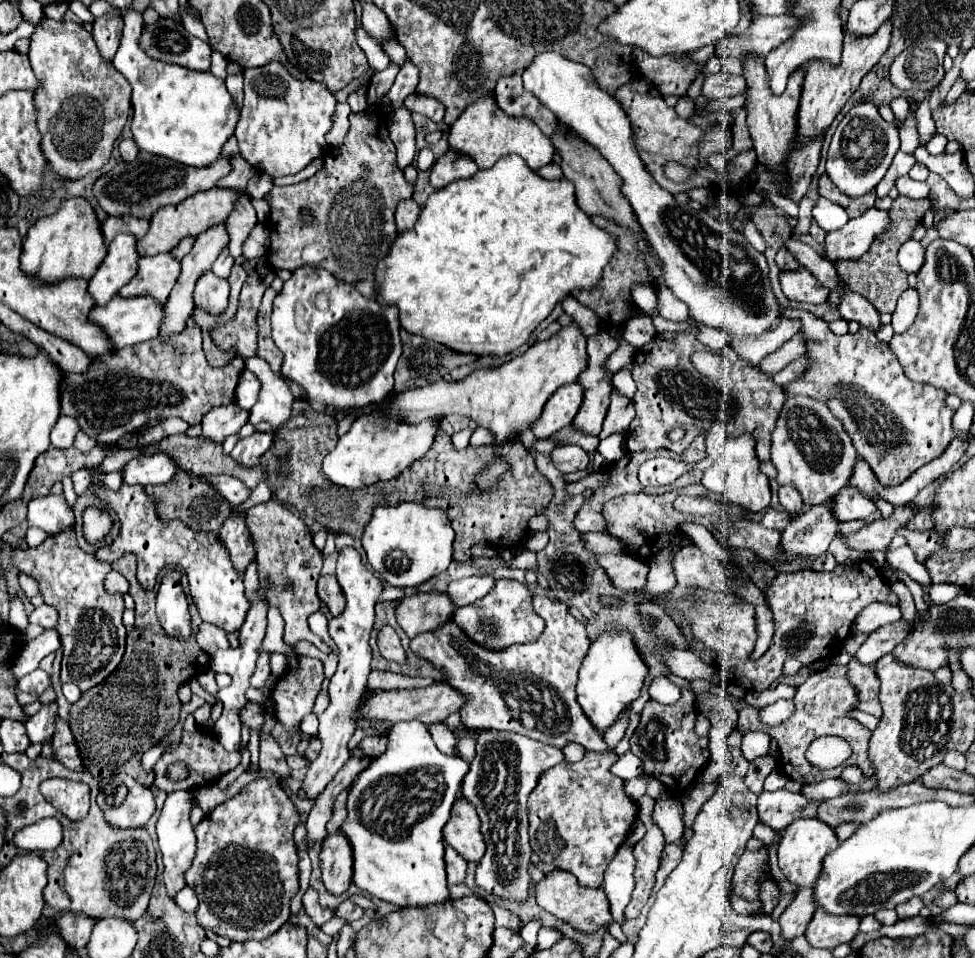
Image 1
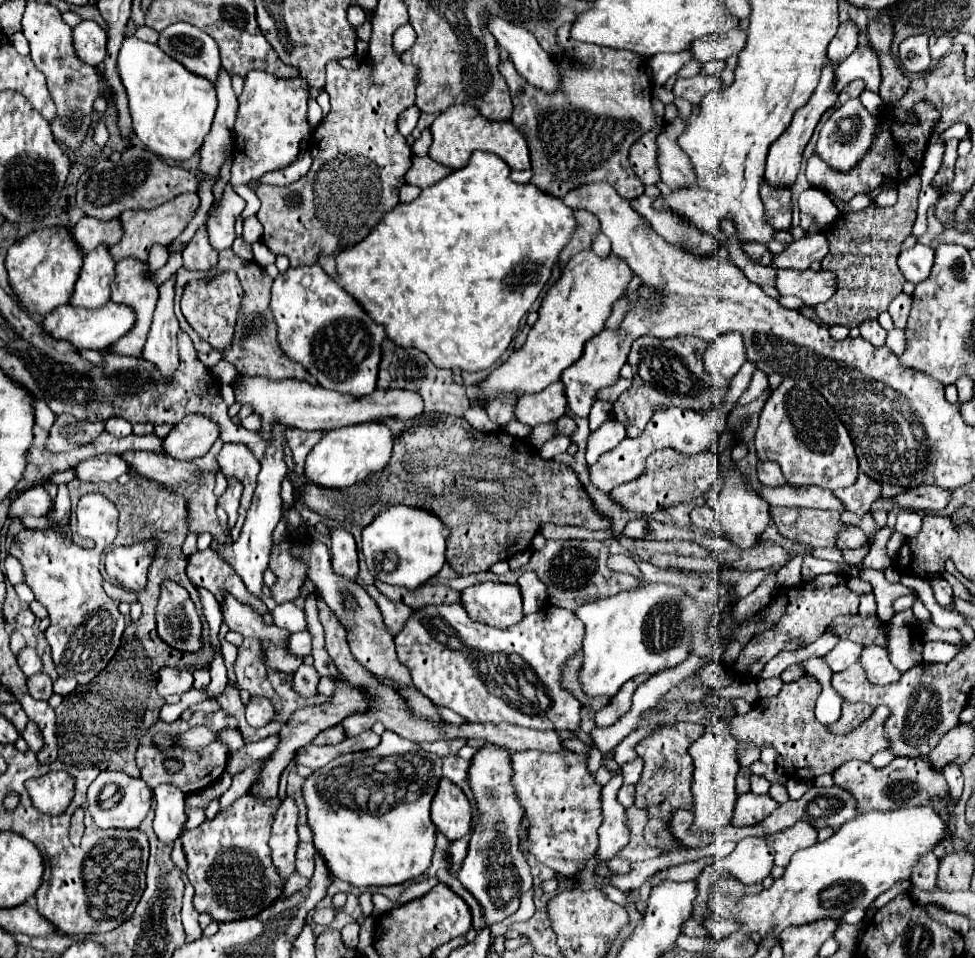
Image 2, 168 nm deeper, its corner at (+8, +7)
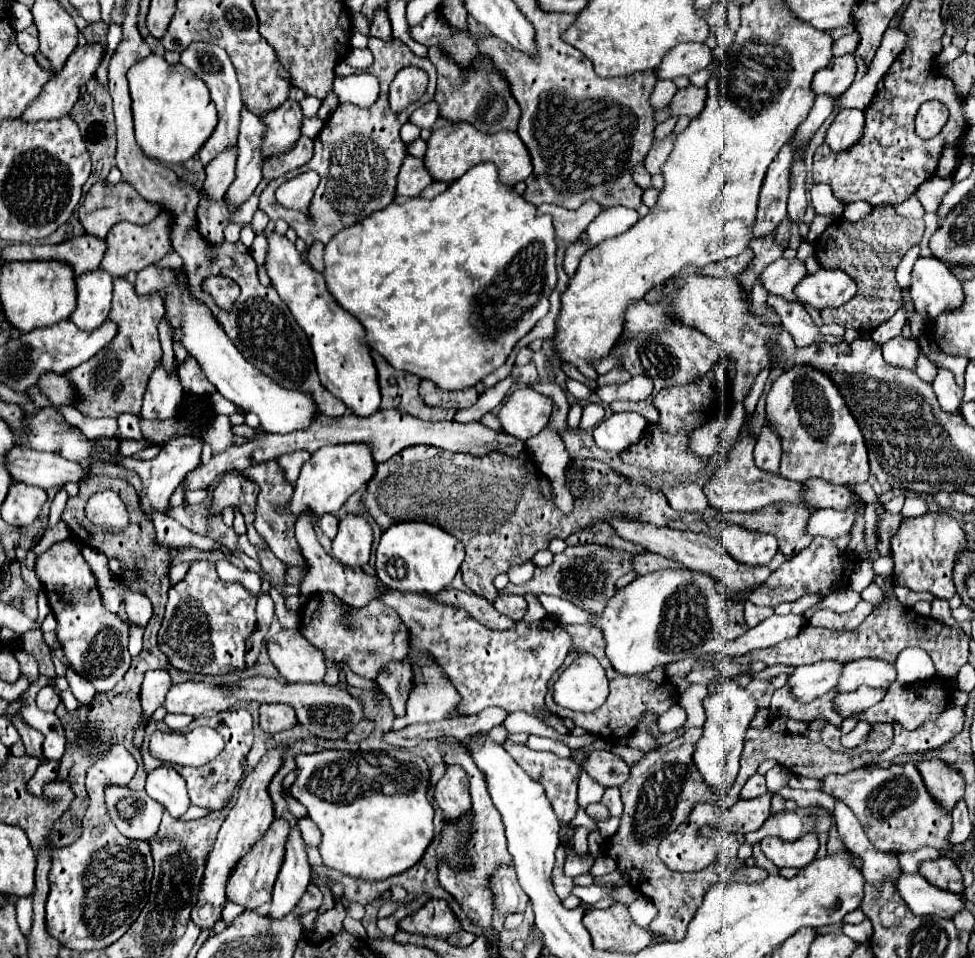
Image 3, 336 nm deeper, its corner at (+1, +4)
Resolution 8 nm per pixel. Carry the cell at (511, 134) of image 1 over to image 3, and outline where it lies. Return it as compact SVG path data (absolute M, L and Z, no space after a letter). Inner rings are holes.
M457 122L457 124L449 124L449 126L433 130L431 138L427 140L427 152L423 156L423 164L427 172L433 176L433 180L451 184L457 178L461 178L469 168L477 166L479 162L493 162L499 170L501 182L507 186L515 186L517 182L525 180L533 172L531 156L515 132L481 134L475 128L471 128L471 124Z

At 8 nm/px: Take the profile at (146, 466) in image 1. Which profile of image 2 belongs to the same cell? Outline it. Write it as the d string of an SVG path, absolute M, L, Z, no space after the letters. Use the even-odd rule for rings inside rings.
M102 455L102 457L90 457L76 467L78 479L82 481L116 481L120 475L130 473L128 461L124 461L120 455Z

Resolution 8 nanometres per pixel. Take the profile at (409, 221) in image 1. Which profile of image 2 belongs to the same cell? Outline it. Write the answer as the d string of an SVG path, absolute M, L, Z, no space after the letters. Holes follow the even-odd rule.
M406 183L406 185L400 189L400 195L398 195L398 197L400 197L400 203L412 203L412 201L420 195L420 191L422 191L420 187Z

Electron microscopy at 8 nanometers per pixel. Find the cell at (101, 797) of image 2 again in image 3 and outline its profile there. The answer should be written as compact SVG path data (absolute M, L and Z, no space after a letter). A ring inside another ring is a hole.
M111 786L105 792L111 822L131 840L151 840L161 824L163 806L149 798L145 790L129 790L127 786Z

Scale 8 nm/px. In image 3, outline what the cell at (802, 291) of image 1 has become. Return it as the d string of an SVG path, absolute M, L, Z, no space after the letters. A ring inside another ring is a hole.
M819 268L815 274L807 274L795 288L799 302L809 304L817 310L837 308L849 302L857 292L857 286L843 270Z

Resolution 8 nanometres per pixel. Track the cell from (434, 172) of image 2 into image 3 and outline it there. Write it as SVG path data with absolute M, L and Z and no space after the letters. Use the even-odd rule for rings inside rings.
M407 156L401 164L401 172L397 176L397 198L415 198L419 196L429 184L431 184L431 176L425 170L421 158L413 158Z

